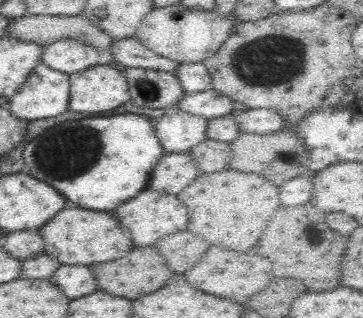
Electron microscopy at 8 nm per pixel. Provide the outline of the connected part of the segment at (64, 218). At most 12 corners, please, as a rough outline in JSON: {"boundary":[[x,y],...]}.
{"boundary":[[63,209],[39,230],[60,265],[125,257],[113,213]]}

